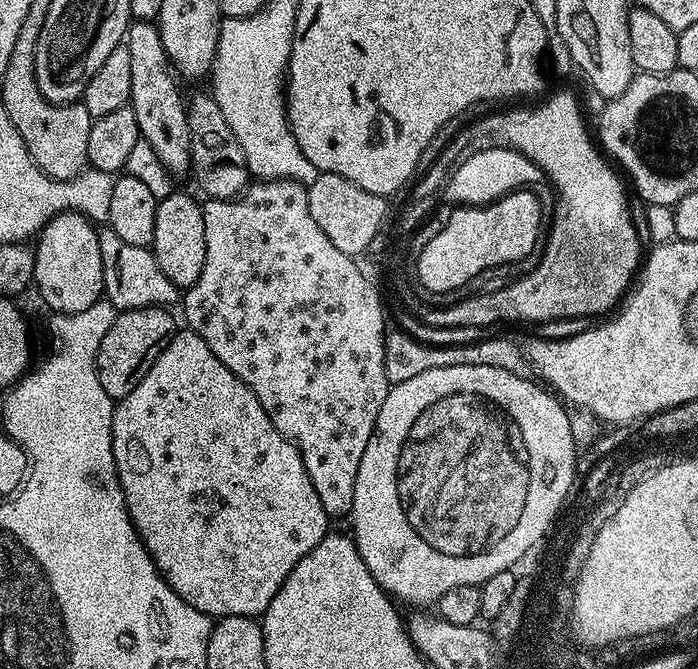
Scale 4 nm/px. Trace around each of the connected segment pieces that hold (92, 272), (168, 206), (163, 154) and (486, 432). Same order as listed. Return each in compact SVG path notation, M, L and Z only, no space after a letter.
M59 212L38 233L34 288L56 314L85 312L104 296L98 228L82 212Z
M173 190L166 198L162 198L156 206L154 214L154 238L150 245L151 252L161 267L162 273L179 290L187 290L198 282L198 274L202 274L202 266L206 266L206 222L201 201L180 190Z
M132 20L128 25L126 47L130 54L130 106L134 110L134 118L138 118L140 138L150 142L154 154L158 154L158 162L162 162L162 166L169 172L187 173L192 166L192 151L190 150L192 128L188 124L186 96L185 93L180 93L180 88L176 85L177 77L174 75L172 62L162 46L159 27L150 20Z
M438 366L438 370L425 370L407 382L389 387L386 402L382 402L382 410L378 410L374 434L370 434L370 442L366 442L366 451L358 465L358 479L354 481L354 502L350 513L350 535L356 541L358 554L362 562L366 562L366 570L370 570L374 582L378 582L378 586L397 601L416 604L412 606L435 605L442 594L446 594L446 590L454 590L454 586L484 584L494 578L494 574L515 569L515 564L548 531L547 536L553 531L552 523L572 488L572 479L578 476L578 445L572 433L569 409L547 387L526 377L519 372L494 366Z

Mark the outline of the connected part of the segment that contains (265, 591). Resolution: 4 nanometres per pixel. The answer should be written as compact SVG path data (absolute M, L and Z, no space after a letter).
M191 330L177 331L172 341L158 354L158 362L146 370L146 378L126 394L112 409L112 453L116 463L116 476L120 480L120 489L124 495L124 506L128 509L128 516L136 527L144 548L152 555L160 575L164 577L174 594L182 598L190 606L202 610L213 618L226 616L263 617L270 606L274 594L286 582L290 570L322 542L324 536L329 535L330 517L322 506L322 498L318 498L318 490L314 490L314 482L310 482L310 474L306 474L306 466L302 462L300 452L285 438L283 434L270 422L266 410L262 410L262 402L251 390L245 386L235 374L202 342L200 335Z

